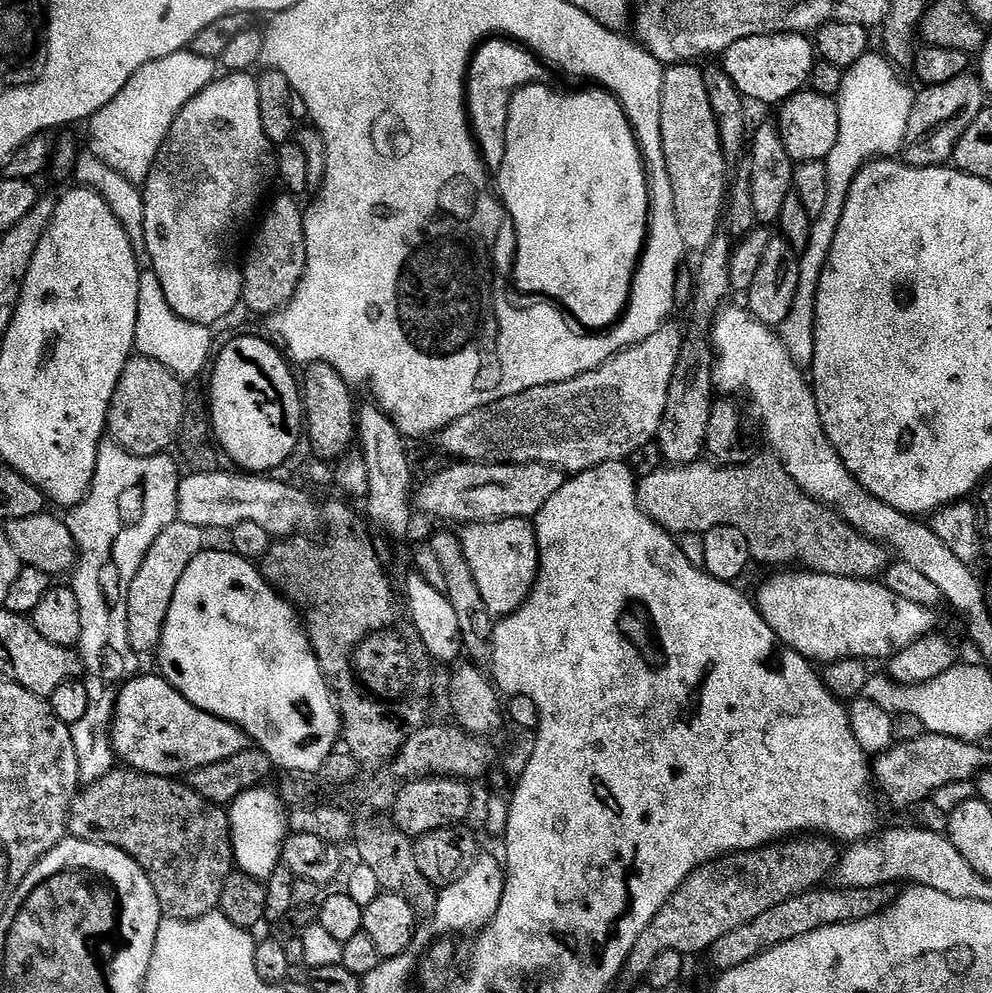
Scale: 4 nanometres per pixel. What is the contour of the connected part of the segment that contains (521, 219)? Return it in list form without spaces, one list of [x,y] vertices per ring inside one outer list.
[[[528,88],[528,92],[520,92],[520,96],[511,96],[510,106],[513,111],[508,118],[511,139],[508,164],[512,167],[512,180],[504,180],[504,188],[508,188],[508,184],[528,180],[528,172],[532,172],[532,216],[516,216],[516,228],[520,228],[520,268],[516,268],[520,288],[560,296],[560,300],[564,300],[564,304],[568,304],[568,308],[572,308],[584,324],[604,324],[611,329],[628,306],[628,298],[632,295],[632,277],[636,275],[636,266],[640,263],[648,234],[648,177],[644,175],[644,157],[640,154],[636,134],[622,106],[609,91],[605,96],[552,96],[552,92],[544,92],[544,88]]]

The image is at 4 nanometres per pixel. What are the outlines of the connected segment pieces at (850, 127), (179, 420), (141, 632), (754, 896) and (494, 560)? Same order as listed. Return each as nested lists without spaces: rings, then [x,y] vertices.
[[[869,50],[843,73],[844,81],[840,84],[838,95],[838,142],[824,161],[829,182],[826,208],[819,220],[812,221],[809,245],[804,252],[799,253],[798,290],[794,294],[792,309],[778,326],[780,341],[786,346],[790,358],[797,362],[811,362],[814,358],[816,295],[824,268],[828,265],[828,255],[834,246],[834,234],[842,218],[850,186],[865,164],[877,158],[895,157],[905,147],[908,138],[910,114],[916,105],[916,96],[900,81],[901,73],[892,61],[879,51],[876,52]]]
[[[133,355],[124,367],[122,378],[114,390],[114,398],[108,403],[106,432],[111,443],[120,445],[127,452],[136,452],[136,436],[149,432],[150,435],[161,436],[166,443],[175,445],[183,424],[184,393],[185,385],[170,370],[150,358]]]
[[[177,522],[166,526],[166,530],[158,534],[154,546],[150,546],[128,591],[128,627],[132,635],[132,646],[137,653],[145,654],[151,648],[152,651],[159,649],[164,619],[170,610],[176,583],[178,578],[182,578],[182,574],[186,574],[186,566],[194,562],[199,552],[205,551],[204,536],[205,529]]]
[[[792,838],[787,842],[777,842],[769,844],[767,848],[758,848],[754,852],[738,852],[720,857],[719,860],[713,860],[711,864],[703,864],[701,868],[691,872],[686,878],[686,882],[677,890],[676,893],[666,902],[666,906],[662,906],[662,910],[658,910],[658,914],[650,922],[646,933],[647,939],[656,940],[656,948],[666,951],[678,951],[683,954],[690,952],[707,953],[708,949],[714,946],[714,942],[718,942],[718,938],[722,938],[722,934],[730,934],[730,930],[738,930],[738,926],[742,926],[746,922],[750,922],[754,918],[758,918],[758,914],[766,914],[766,910],[774,910],[774,906],[782,906],[782,902],[786,902],[790,898],[800,896],[803,892],[811,892],[819,889],[825,883],[824,879],[828,875],[835,873],[840,867],[841,849],[836,849],[837,845],[828,838]]]
[[[535,531],[524,532],[516,541],[480,540],[466,548],[470,570],[478,578],[478,590],[482,590],[484,611],[492,618],[503,618],[517,612],[528,601],[540,571],[540,549],[536,546]]]

